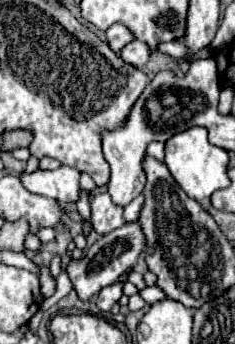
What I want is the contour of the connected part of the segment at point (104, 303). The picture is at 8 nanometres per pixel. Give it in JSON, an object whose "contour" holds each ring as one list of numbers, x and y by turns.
{"contour":[[117,281,117,283,113,283,113,285,103,287,103,289,99,291,99,297,97,297,97,307,99,307,101,311,109,311,109,309,113,307,113,303,119,301,119,297,121,297,121,293,123,293,123,285,125,285,125,281]]}

